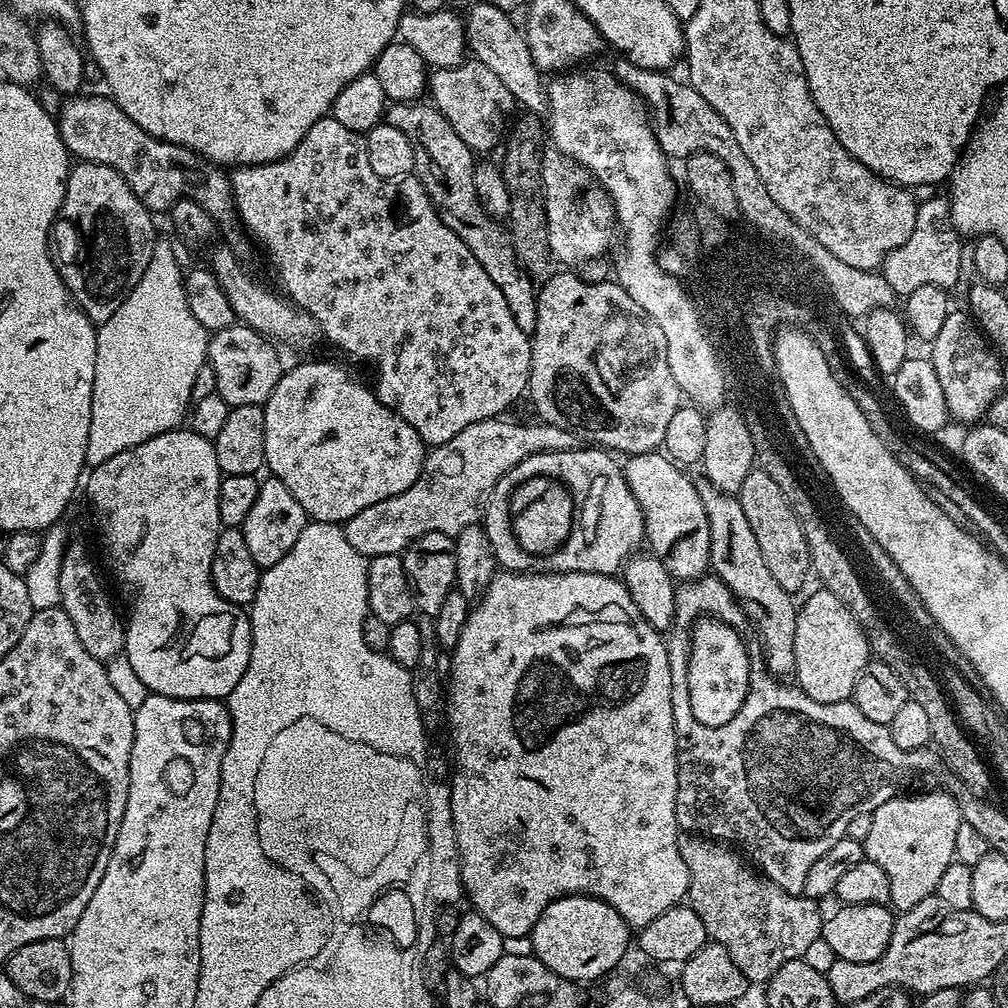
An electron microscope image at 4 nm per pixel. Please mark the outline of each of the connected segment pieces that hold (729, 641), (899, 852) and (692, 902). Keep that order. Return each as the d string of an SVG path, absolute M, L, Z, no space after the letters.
M702 618L692 627L690 662L687 666L687 688L690 690L690 708L700 725L724 726L734 718L745 702L751 684L751 664L745 648L745 639L735 628L715 618Z
M924 792L921 796L912 794L893 795L882 806L872 811L870 834L864 839L864 855L870 862L882 866L886 870L886 878L890 878L890 904L893 909L907 910L918 906L928 896L936 895L938 881L954 859L954 838L958 835L960 805L957 797L947 796L944 792Z
M681 834L678 838L678 854L682 854L682 862L686 862L688 871L687 903L694 914L702 918L702 926L706 926L709 941L726 946L726 954L734 958L734 966L738 966L738 970L742 970L742 974L753 985L767 985L778 966L786 966L786 962L801 959L810 944L821 939L822 915L816 909L819 908L817 901L808 900L803 894L790 894L772 880L762 878L761 873L745 863L731 847L699 834Z

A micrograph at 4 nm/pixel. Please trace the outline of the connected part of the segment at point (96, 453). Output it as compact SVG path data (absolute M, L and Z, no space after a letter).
M164 238L157 239L154 246L154 254L150 258L145 272L142 274L142 278L138 278L138 286L134 286L134 290L130 290L126 302L122 302L122 306L118 306L118 310L114 310L111 318L97 327L94 394L92 395L92 405L90 406L90 438L86 446L85 465L95 466L101 464L106 462L106 458L114 458L114 454L122 454L122 450L130 450L158 434L171 432L172 429L181 427L183 420L180 419L183 416L185 419L186 413L193 403L194 377L197 376L198 369L206 363L208 358L208 342L210 339L210 334L204 329L202 322L198 322L198 318L194 318L193 312L190 311L190 302L186 302L186 290L184 289L185 275L185 269L183 267L180 269L180 264L176 261L176 252L172 249L171 242L164 240Z

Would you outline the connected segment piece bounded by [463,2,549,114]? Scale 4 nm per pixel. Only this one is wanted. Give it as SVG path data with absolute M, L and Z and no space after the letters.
M486 2L473 3L463 17L464 32L468 35L468 46L471 55L482 66L486 66L502 81L502 86L513 98L517 105L524 104L529 113L540 114L549 107L545 81L542 79L540 68L530 58L528 39L524 37L521 25L512 21L509 13L498 10L498 6L490 6Z

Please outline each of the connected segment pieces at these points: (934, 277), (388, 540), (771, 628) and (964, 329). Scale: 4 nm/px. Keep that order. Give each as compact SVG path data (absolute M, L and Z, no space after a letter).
M943 195L932 196L929 200L921 199L916 210L914 231L910 238L898 246L885 258L882 265L882 275L892 287L897 297L906 298L918 286L938 286L945 290L952 287L960 280L960 267L966 264L966 252L960 249L962 237L952 223L950 206Z
M508 418L483 420L474 426L466 426L450 442L437 444L425 455L424 465L410 490L402 490L402 494L394 494L394 498L386 498L382 502L374 502L374 506L366 506L366 510L358 510L354 518L344 521L342 527L346 534L346 542L358 550L365 558L378 554L400 554L414 543L422 534L446 534L455 538L462 530L480 524L484 518L484 508L488 505L490 494L494 494L494 486L518 462L530 458L539 452L557 452L577 447L578 438L570 430L562 430L562 426L554 426L543 422L536 424L511 424Z
M703 478L695 481L698 498L702 498L702 506L706 506L706 522L710 522L710 568L711 571L725 584L736 599L743 605L748 623L754 629L755 639L764 647L764 666L777 678L788 678L796 671L794 662L794 630L796 629L796 614L798 604L793 593L782 590L766 570L766 558L762 558L762 549L758 546L758 538L754 538L754 530L750 530L750 522L746 522L746 514L742 511L739 499L731 492L718 490L710 481Z
M964 310L949 311L946 323L942 325L942 330L938 330L938 338L931 340L930 348L930 359L938 374L942 394L946 394L949 417L964 424L963 426L972 426L983 421L988 415L988 408L1001 395L1004 368L1000 365L1001 357L994 351L993 345L986 339L972 316Z

